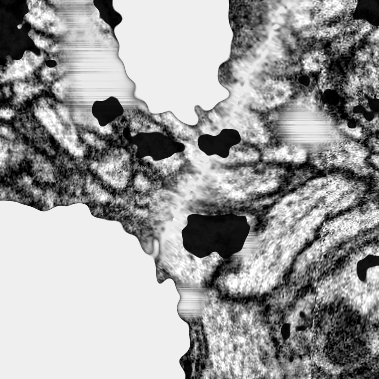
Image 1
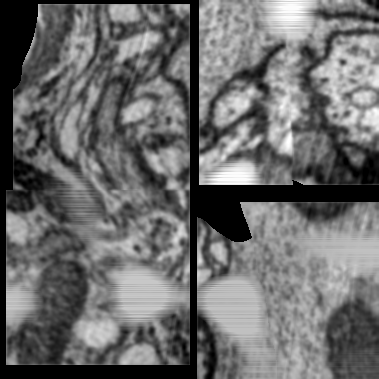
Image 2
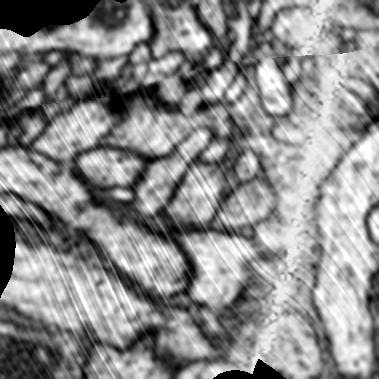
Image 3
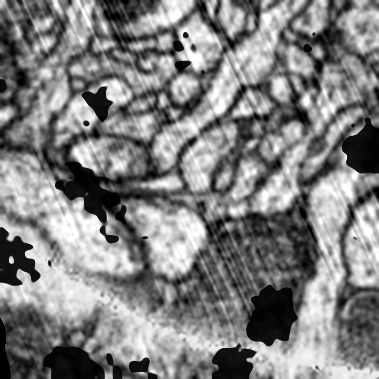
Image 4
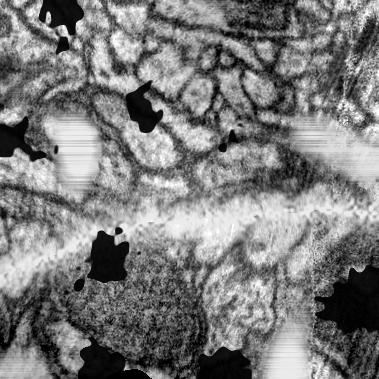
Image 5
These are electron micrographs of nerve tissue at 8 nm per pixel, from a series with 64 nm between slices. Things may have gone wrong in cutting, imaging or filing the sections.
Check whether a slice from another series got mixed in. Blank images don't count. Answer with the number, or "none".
2

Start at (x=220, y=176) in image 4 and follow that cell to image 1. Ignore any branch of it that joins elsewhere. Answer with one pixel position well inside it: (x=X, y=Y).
(x=139, y=184)

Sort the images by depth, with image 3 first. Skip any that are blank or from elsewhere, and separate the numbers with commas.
3, 4, 1, 5

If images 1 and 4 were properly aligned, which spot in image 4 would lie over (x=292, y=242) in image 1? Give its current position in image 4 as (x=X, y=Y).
(x=66, y=235)

